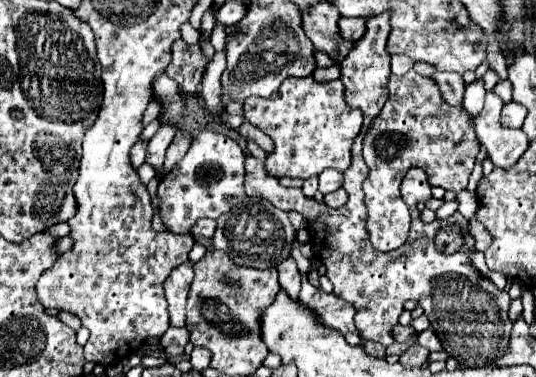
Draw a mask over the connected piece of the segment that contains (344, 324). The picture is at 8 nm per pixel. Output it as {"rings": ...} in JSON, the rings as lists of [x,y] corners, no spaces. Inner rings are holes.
{"rings":[[[307,276],[301,278],[301,292],[299,292],[299,302],[315,312],[319,316],[319,320],[329,326],[329,328],[335,328],[343,334],[343,338],[351,344],[351,346],[359,346],[363,344],[363,338],[359,336],[357,328],[355,328],[355,322],[353,322],[353,316],[355,316],[355,308],[353,304],[333,296],[333,294],[327,294],[323,292],[321,288],[315,288]]]}

